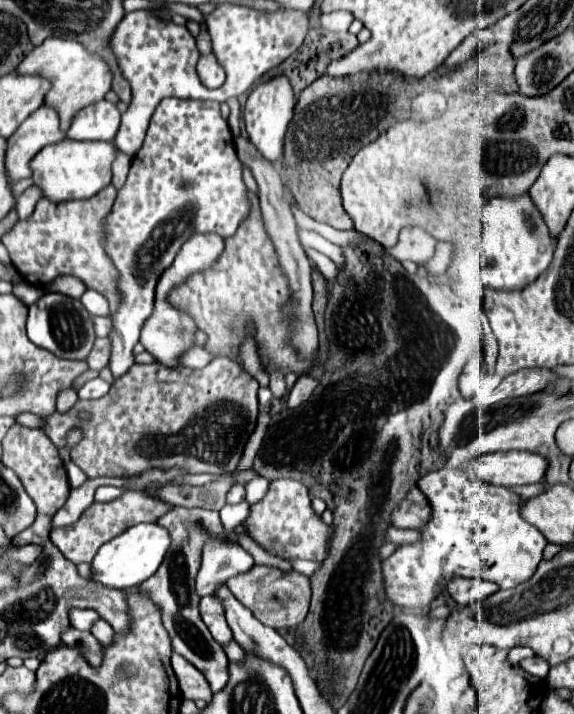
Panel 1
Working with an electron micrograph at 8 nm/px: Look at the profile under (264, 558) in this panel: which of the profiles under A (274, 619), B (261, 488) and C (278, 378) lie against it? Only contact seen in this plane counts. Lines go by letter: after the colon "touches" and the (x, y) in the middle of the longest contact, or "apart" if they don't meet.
A: touches (275, 567)
B: apart
C: apart

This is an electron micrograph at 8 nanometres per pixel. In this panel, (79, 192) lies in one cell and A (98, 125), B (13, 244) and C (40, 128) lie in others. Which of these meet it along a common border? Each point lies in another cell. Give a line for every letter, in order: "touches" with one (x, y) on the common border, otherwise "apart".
A: touches (89, 140)
B: touches (75, 199)
C: touches (38, 152)

